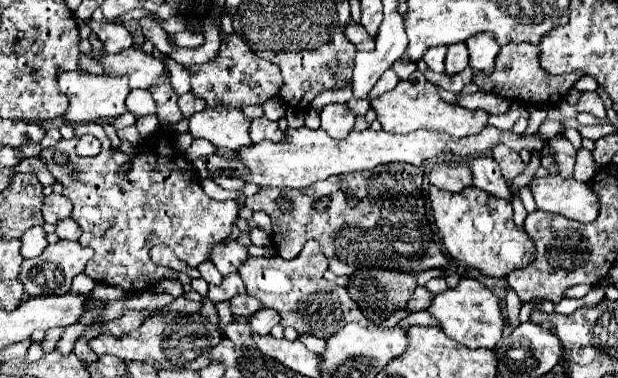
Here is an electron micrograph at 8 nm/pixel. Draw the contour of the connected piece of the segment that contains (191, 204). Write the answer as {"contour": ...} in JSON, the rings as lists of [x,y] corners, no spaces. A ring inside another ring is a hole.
{"contour":[[[86,123],[76,129],[76,135],[66,141],[60,139],[54,147],[42,151],[42,159],[52,173],[52,177],[62,183],[64,195],[72,201],[72,219],[82,227],[82,245],[94,249],[94,257],[88,261],[84,273],[96,283],[118,285],[130,293],[140,293],[150,289],[160,279],[176,275],[182,283],[190,283],[186,273],[160,267],[150,259],[150,249],[158,243],[168,245],[188,267],[198,267],[210,259],[210,251],[216,243],[230,237],[234,223],[238,219],[236,201],[216,201],[202,191],[200,177],[194,165],[174,149],[172,131],[158,129],[152,137],[142,139],[134,153],[134,169],[128,175],[118,175],[124,163],[132,163],[132,157],[122,151],[110,149],[110,139],[104,127],[98,123]],[[90,133],[102,141],[102,153],[96,157],[80,157],[76,153],[76,141],[80,135]],[[56,151],[66,151],[70,163],[64,167],[54,165],[52,155]],[[92,181],[110,181],[108,185],[98,185]]]}

